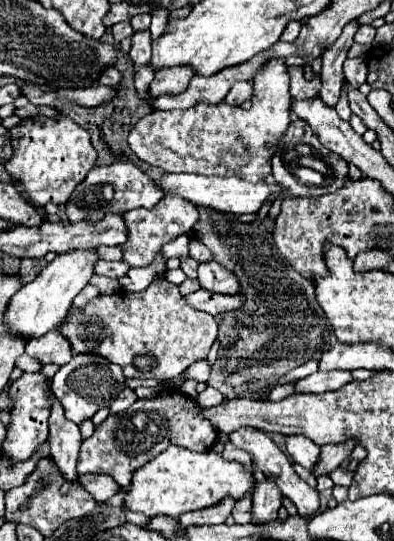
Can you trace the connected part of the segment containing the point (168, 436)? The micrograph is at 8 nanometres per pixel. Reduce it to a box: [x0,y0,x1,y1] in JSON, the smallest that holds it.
[76,390,216,488]

